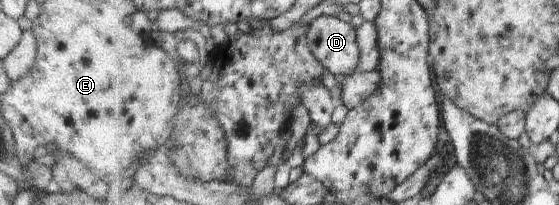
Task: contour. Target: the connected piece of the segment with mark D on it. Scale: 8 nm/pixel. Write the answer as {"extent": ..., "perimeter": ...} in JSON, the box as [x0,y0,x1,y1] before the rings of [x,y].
{"extent":[310,16,362,76],"perimeter":[[[320,16],[311,22],[310,48],[333,75],[352,76],[361,70],[362,49],[358,30],[335,16]]]}

